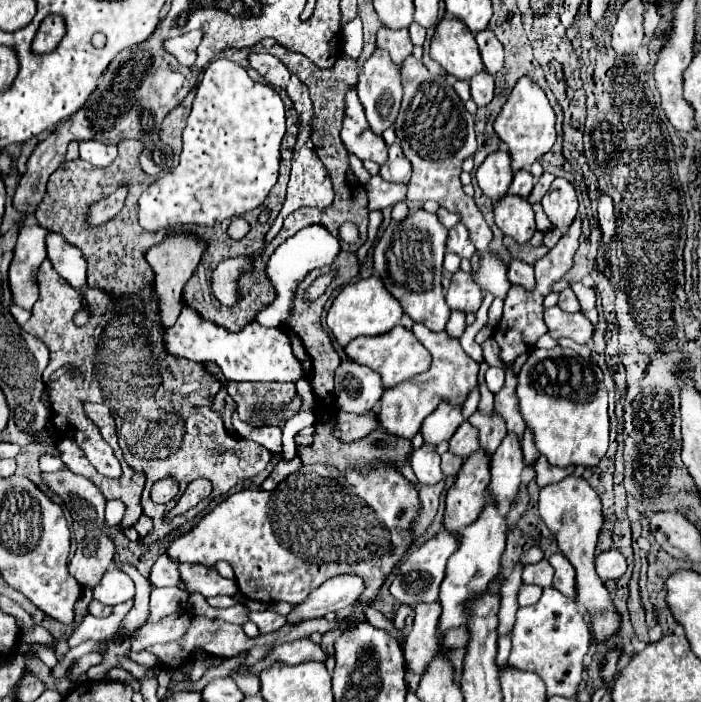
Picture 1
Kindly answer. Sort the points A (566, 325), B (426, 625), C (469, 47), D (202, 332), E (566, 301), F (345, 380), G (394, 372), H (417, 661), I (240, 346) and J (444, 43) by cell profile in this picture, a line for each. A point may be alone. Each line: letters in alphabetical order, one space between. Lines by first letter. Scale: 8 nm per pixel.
A
B H
C J
D I
E
F
G

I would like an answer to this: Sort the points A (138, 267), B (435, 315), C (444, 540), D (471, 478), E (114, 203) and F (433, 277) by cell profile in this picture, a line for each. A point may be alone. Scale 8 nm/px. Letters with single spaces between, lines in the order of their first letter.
A
B F
C
D
E

